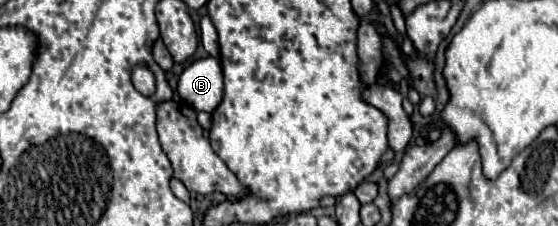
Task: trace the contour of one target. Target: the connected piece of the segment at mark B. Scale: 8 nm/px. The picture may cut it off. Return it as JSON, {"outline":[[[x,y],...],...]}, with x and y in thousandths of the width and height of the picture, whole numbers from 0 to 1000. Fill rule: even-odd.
{"outline":[[[367,252],[346,270],[324,323],[317,412],[349,491],[382,500],[400,429],[400,305],[392,261]]]}

